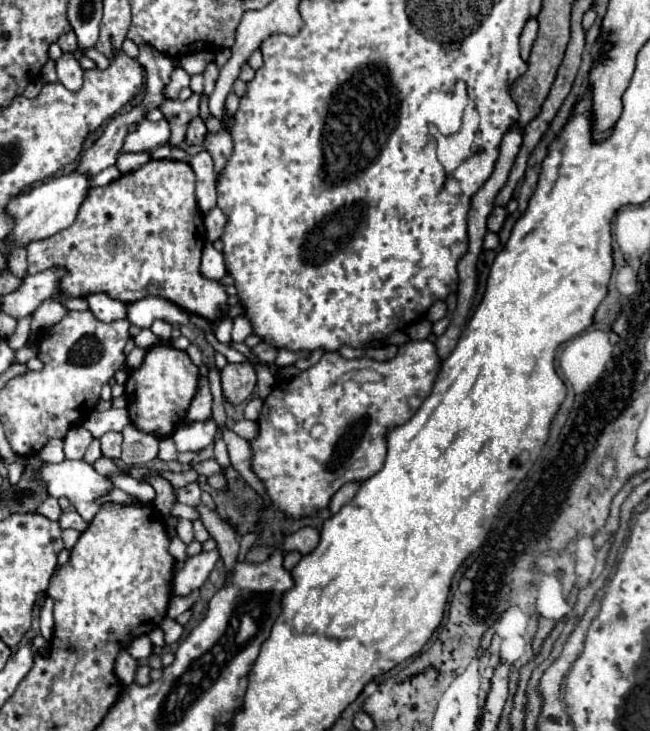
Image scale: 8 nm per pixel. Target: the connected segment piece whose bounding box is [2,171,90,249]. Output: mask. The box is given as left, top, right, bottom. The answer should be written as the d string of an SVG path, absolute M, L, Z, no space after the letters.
M72 171L70 175L54 177L34 187L32 191L22 193L20 197L14 197L4 209L14 219L14 225L12 225L12 233L8 233L8 237L4 237L2 241L2 249L6 249L8 243L16 243L18 247L28 247L32 241L52 237L58 231L70 227L78 215L82 201L88 195L88 189L90 189L90 177L78 171Z

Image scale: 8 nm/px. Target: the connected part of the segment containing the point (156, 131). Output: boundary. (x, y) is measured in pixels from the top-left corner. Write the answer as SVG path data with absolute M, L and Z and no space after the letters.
M144 119L144 121L136 123L136 129L126 135L120 153L152 151L160 145L166 145L168 139L170 139L170 125L166 119L156 121L156 123Z

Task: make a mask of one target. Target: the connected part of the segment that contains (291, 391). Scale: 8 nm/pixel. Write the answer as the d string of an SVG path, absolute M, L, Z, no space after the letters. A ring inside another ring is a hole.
M410 341L398 349L398 355L392 361L374 361L368 357L362 359L344 359L338 353L324 353L320 363L300 373L294 379L280 381L274 385L270 395L264 399L262 413L258 417L258 435L250 439L252 447L252 471L264 483L266 495L272 505L280 509L288 519L310 517L320 509L328 507L330 497L338 491L332 489L334 483L348 481L366 481L378 473L386 459L386 433L392 427L406 423L422 401L432 391L432 385L440 371L440 357L432 341ZM354 369L374 369L384 375L378 383L358 383L358 381L340 381L340 377Z

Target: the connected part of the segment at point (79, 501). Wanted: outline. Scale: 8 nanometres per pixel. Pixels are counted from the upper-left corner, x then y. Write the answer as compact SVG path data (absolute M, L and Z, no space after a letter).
M64 459L62 463L56 463L56 465L42 463L38 469L34 469L32 475L38 481L44 481L50 497L56 497L56 499L66 497L72 503L72 507L84 517L84 521L92 521L94 519L94 515L96 515L96 501L102 495L106 495L106 493L110 493L114 489L114 485L112 485L112 481L108 477L96 473L94 467L90 463L86 463L86 461L82 461L82 459L80 461Z

